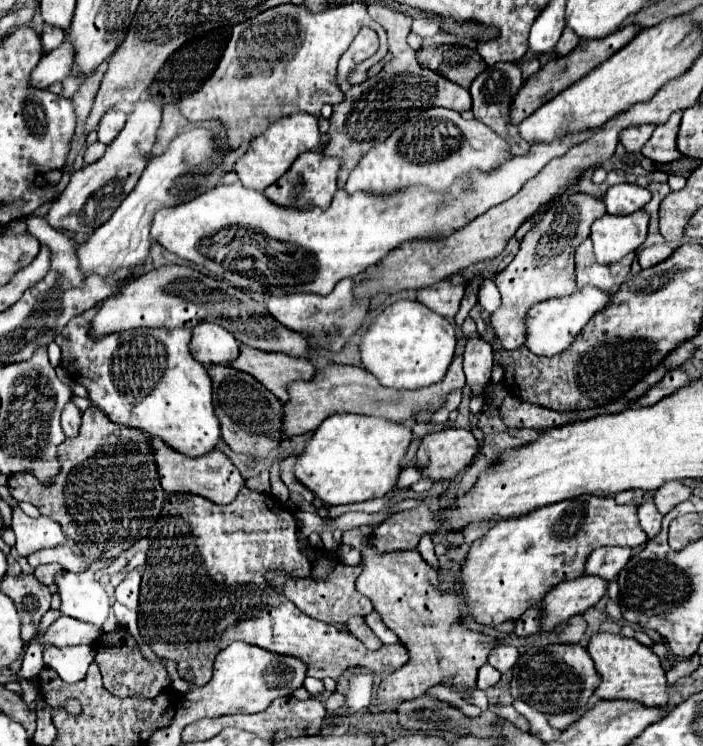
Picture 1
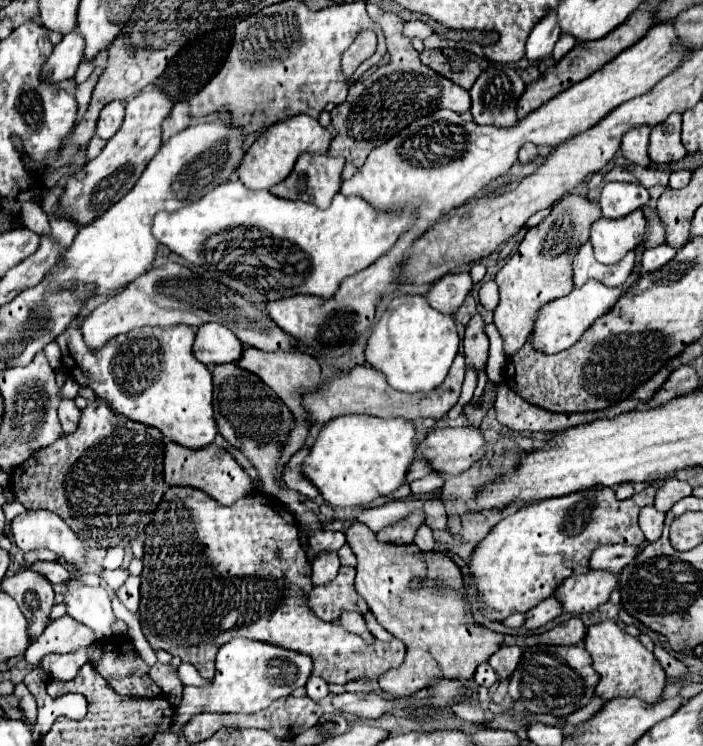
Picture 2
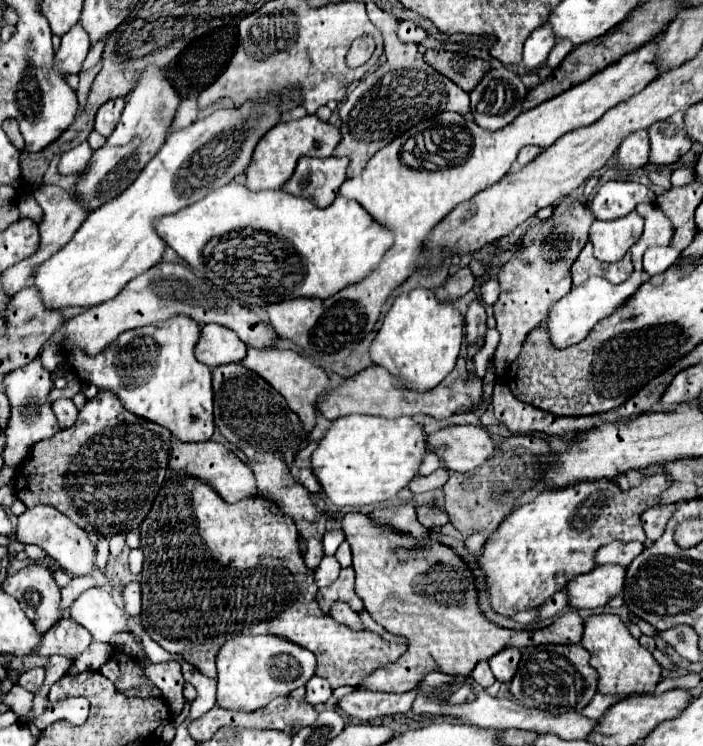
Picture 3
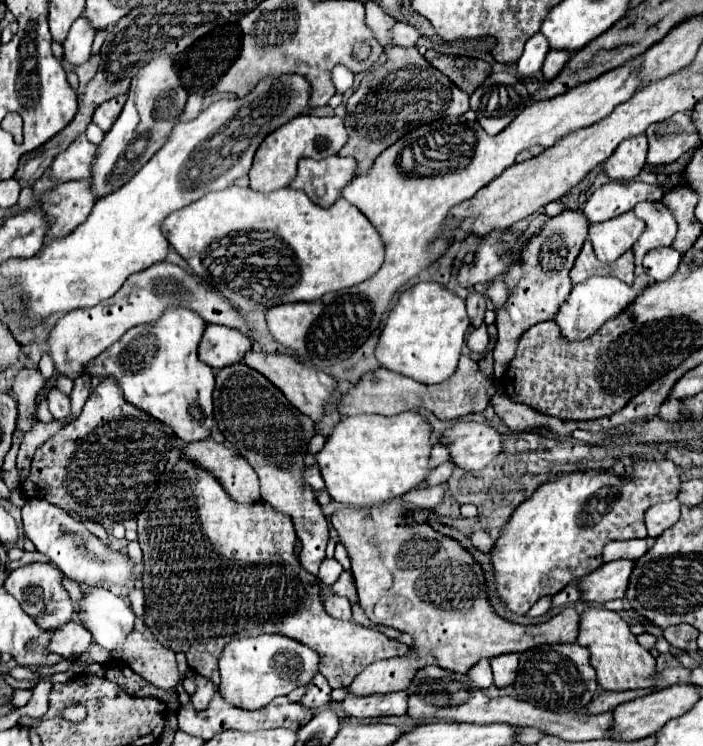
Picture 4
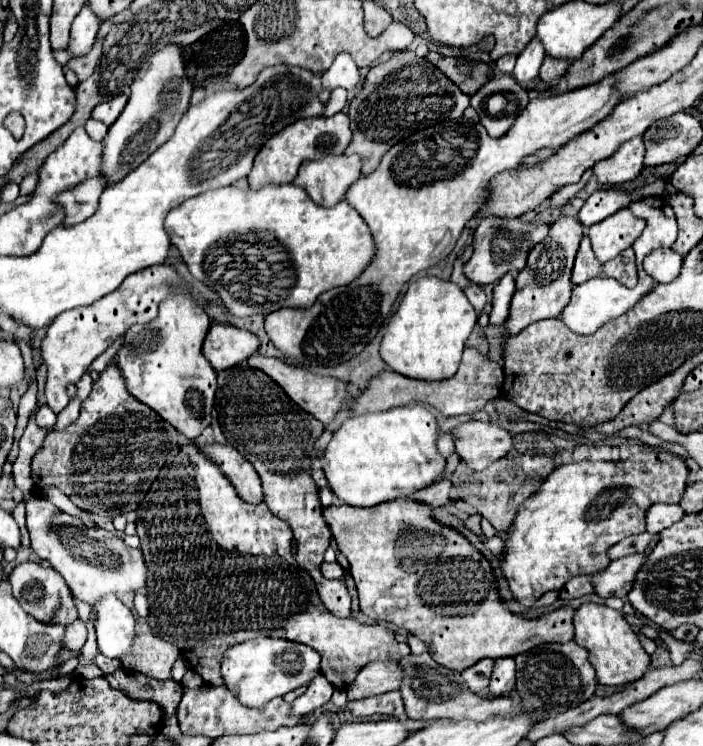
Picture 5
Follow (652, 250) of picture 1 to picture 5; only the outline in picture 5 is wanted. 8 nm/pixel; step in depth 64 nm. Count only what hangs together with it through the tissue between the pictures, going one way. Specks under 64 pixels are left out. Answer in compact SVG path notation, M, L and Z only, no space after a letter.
M660 248L644 258L644 270L654 282L672 282L680 274L682 256L672 248Z

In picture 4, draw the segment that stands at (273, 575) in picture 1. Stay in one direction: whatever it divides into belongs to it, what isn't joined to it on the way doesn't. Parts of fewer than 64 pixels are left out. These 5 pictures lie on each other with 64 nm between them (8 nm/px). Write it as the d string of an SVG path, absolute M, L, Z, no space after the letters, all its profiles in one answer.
M344 570L340 574L340 578L330 586L330 590L338 596L346 596L352 604L358 602L358 596L356 596L356 586L354 586L354 578L352 578L352 572L350 570Z

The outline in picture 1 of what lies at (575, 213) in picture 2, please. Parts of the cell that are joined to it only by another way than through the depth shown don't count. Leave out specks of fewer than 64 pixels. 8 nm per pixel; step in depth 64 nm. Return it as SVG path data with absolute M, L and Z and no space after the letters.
M584 192L566 194L558 198L544 212L524 236L514 260L496 276L496 286L502 294L500 308L490 316L490 326L504 350L516 350L524 342L524 316L528 308L540 300L570 296L576 290L574 252L590 236L594 220L606 214L606 206L600 198Z

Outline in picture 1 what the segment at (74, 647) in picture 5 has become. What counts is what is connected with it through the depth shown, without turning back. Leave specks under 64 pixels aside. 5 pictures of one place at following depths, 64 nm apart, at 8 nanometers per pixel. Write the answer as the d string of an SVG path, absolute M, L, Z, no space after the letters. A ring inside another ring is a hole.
M61 616L50 626L44 640L54 646L78 646L88 644L92 646L102 630L93 624L82 622L68 616ZM30 642L30 646L28 646L28 650L26 650L26 654L24 654L24 662L22 662L22 668L20 668L20 672L18 672L18 676L22 678L22 680L32 680L32 678L36 678L36 674L44 668L44 664L42 664L42 644L38 644L38 642Z

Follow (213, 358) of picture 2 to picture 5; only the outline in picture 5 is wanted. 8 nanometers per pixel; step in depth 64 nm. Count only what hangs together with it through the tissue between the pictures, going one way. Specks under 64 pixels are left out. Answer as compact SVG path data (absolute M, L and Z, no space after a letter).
M214 322L202 344L202 354L212 368L220 372L224 368L232 368L232 364L246 362L248 356L258 352L258 344L260 342L252 332Z

